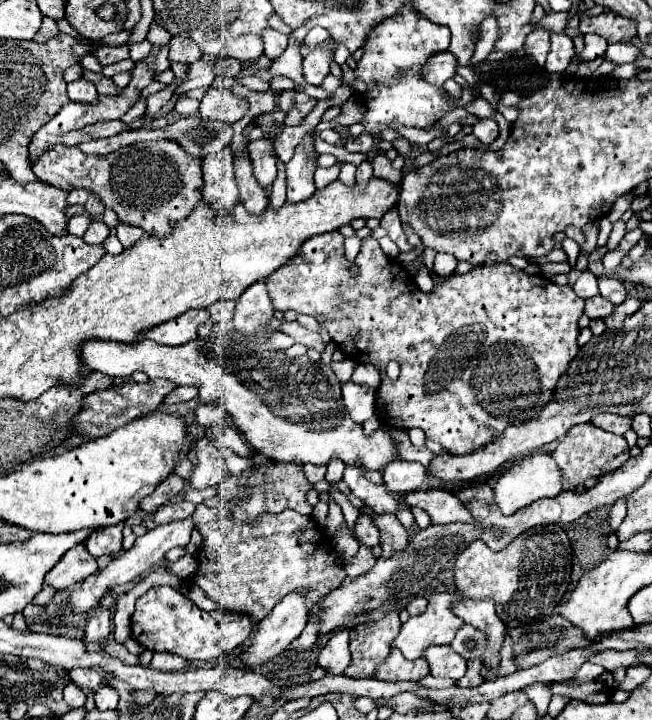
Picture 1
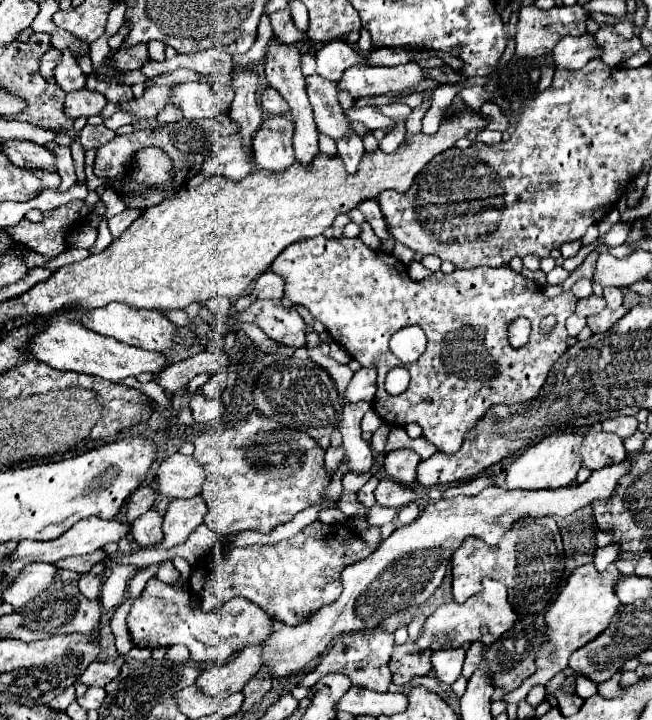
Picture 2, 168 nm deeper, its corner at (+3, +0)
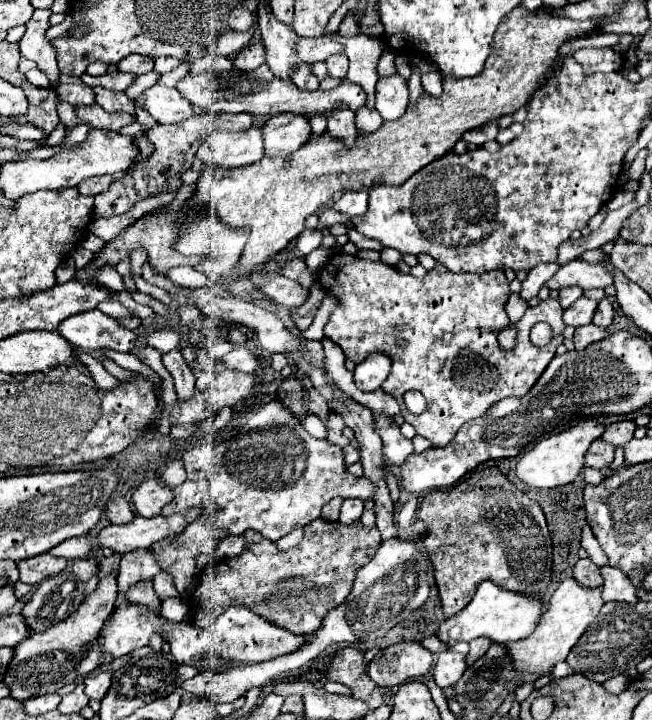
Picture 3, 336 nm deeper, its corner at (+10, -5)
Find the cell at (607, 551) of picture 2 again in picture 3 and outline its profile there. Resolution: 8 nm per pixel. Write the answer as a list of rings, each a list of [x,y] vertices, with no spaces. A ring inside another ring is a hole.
[[[581,558],[575,568],[573,568],[573,576],[577,578],[577,582],[581,586],[601,586],[601,574],[599,574],[599,568],[589,560],[589,558]]]

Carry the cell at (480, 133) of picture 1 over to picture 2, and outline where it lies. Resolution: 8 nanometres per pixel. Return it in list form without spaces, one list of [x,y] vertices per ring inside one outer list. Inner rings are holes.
[[[484,129],[484,131],[478,131],[476,141],[494,145],[494,143],[500,143],[500,141],[502,141],[502,133],[500,133],[500,131],[492,131],[492,129]]]

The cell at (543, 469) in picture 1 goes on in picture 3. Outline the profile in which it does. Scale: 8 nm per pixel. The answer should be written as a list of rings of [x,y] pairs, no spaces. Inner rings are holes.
[[[585,420],[569,430],[543,438],[531,450],[527,450],[517,462],[517,470],[515,470],[517,482],[529,488],[557,488],[573,482],[583,468],[583,456],[589,444],[597,440],[603,434],[603,430],[605,430],[605,424],[601,424],[599,420]]]

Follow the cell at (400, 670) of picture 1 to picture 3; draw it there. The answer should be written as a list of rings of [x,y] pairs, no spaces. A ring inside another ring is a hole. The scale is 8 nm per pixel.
[[[399,642],[399,644],[387,646],[369,662],[369,676],[381,688],[395,688],[403,682],[429,676],[433,660],[435,660],[435,656],[427,648],[423,648],[419,642]]]

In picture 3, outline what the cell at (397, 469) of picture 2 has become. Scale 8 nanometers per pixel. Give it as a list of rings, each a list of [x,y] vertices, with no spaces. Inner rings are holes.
[[[373,416],[377,424],[377,432],[383,438],[383,456],[389,466],[399,470],[405,464],[405,458],[413,452],[411,440],[407,440],[401,432],[399,426],[393,424],[391,416]]]

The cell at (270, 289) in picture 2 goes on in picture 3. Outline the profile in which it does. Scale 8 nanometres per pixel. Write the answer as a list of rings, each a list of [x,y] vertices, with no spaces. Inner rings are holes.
[[[269,274],[263,282],[261,282],[261,290],[275,302],[281,306],[301,306],[307,300],[307,290],[301,288],[299,282],[289,280],[281,274]]]

